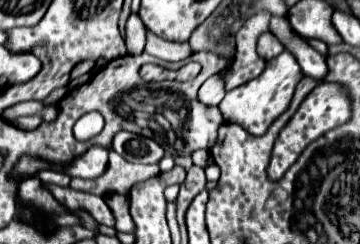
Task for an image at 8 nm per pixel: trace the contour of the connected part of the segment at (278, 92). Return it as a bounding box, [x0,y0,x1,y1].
[219,50,305,136]

